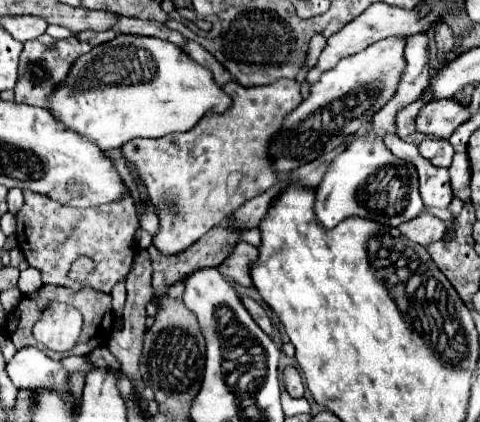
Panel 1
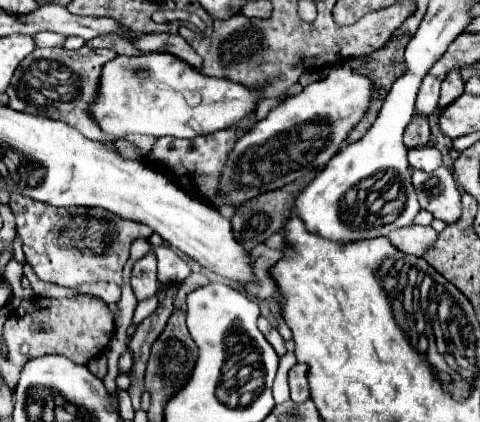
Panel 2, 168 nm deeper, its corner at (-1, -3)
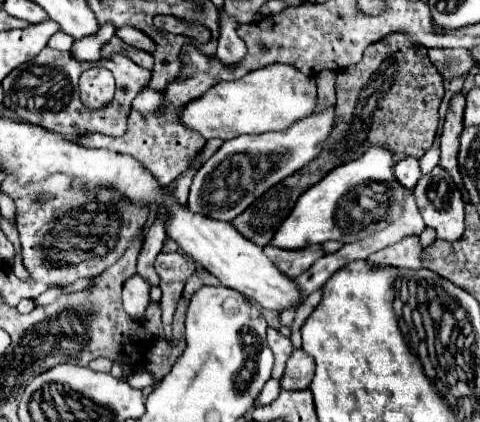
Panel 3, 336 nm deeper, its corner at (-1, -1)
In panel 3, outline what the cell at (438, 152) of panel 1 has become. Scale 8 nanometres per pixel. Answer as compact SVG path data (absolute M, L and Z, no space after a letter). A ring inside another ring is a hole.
M404 159L394 167L394 177L396 181L406 187L406 189L414 189L414 185L420 179L420 169L418 169L418 159Z

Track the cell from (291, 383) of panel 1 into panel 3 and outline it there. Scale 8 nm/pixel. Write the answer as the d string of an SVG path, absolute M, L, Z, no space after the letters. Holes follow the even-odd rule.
M296 349L286 361L286 373L280 385L282 389L288 391L300 391L312 383L312 377L314 377L314 359L302 349Z

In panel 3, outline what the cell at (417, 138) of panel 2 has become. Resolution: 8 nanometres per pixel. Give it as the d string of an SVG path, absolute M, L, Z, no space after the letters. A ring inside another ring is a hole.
M388 35L376 43L372 43L362 61L338 71L336 77L336 123L330 131L330 137L326 139L322 153L310 161L308 165L304 165L300 171L296 171L294 175L286 177L284 181L280 181L278 185L274 185L272 189L268 189L262 197L258 197L244 213L240 213L240 217L236 217L236 221L232 221L232 225L250 241L254 241L260 247L266 247L268 241L272 239L274 231L282 225L282 221L290 215L292 207L296 205L298 197L310 189L312 185L316 185L320 179L324 179L334 167L348 163L352 159L358 159L362 153L366 153L370 147L378 145L378 147L386 147L388 151L392 151L392 159L394 163L406 159L406 157L414 157L420 159L432 145L436 129L438 129L438 109L444 97L444 77L438 73L438 69L428 61L426 57L426 49L424 47L416 47L412 45L406 37L402 35Z

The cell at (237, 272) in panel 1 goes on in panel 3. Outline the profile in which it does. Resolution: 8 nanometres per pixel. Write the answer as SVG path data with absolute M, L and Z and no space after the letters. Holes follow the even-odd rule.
M266 245L264 253L278 265L278 269L288 273L290 277L298 277L300 273L308 271L316 259L326 255L322 245L312 245L306 249L298 249L298 251L286 251L286 249Z

